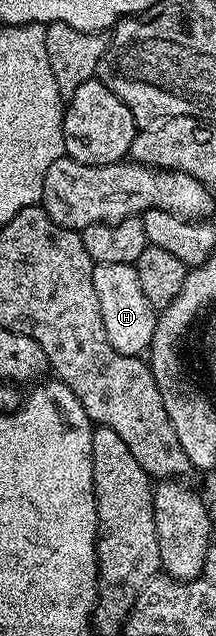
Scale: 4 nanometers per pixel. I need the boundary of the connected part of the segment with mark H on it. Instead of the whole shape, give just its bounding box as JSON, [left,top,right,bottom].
[92,263,158,356]

